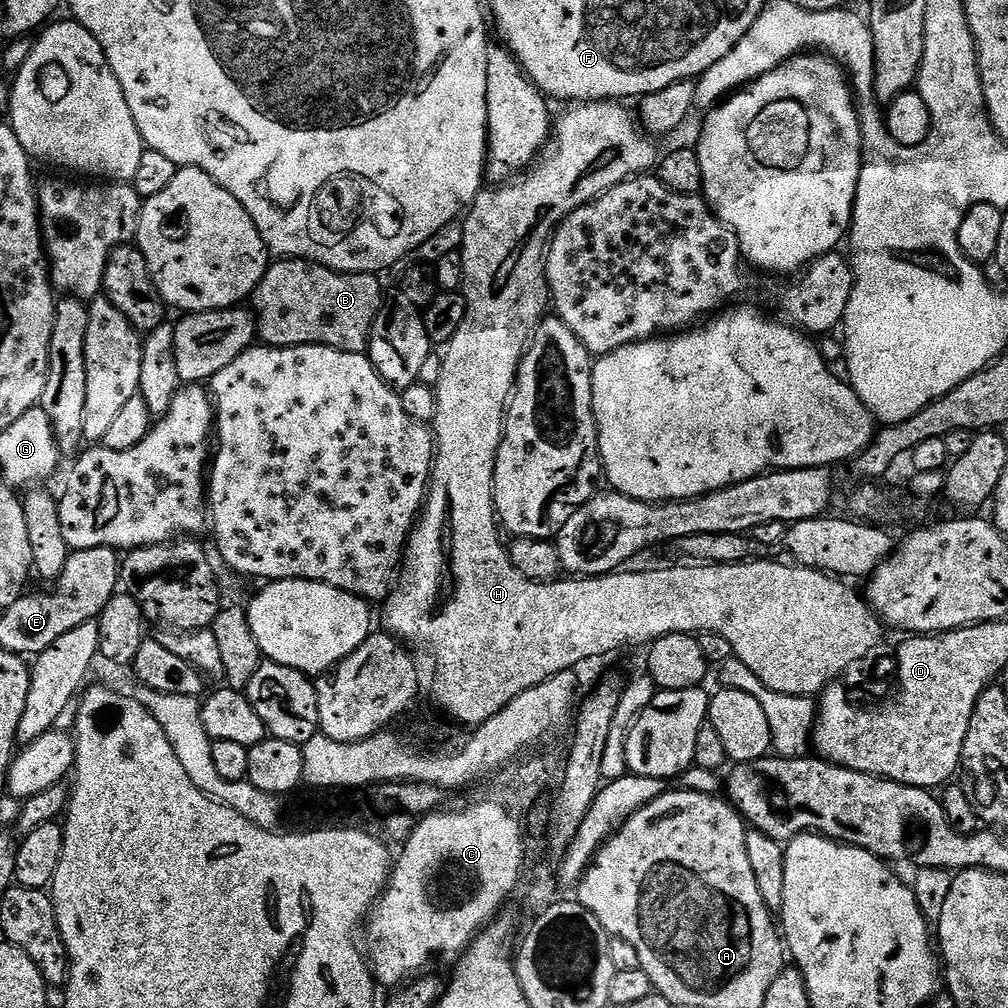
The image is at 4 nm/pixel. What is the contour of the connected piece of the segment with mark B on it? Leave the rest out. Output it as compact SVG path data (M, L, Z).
M277 259L269 263L250 297L259 339L270 348L321 344L343 352L367 353L372 323L382 303L380 279L370 272L335 272L315 260Z

